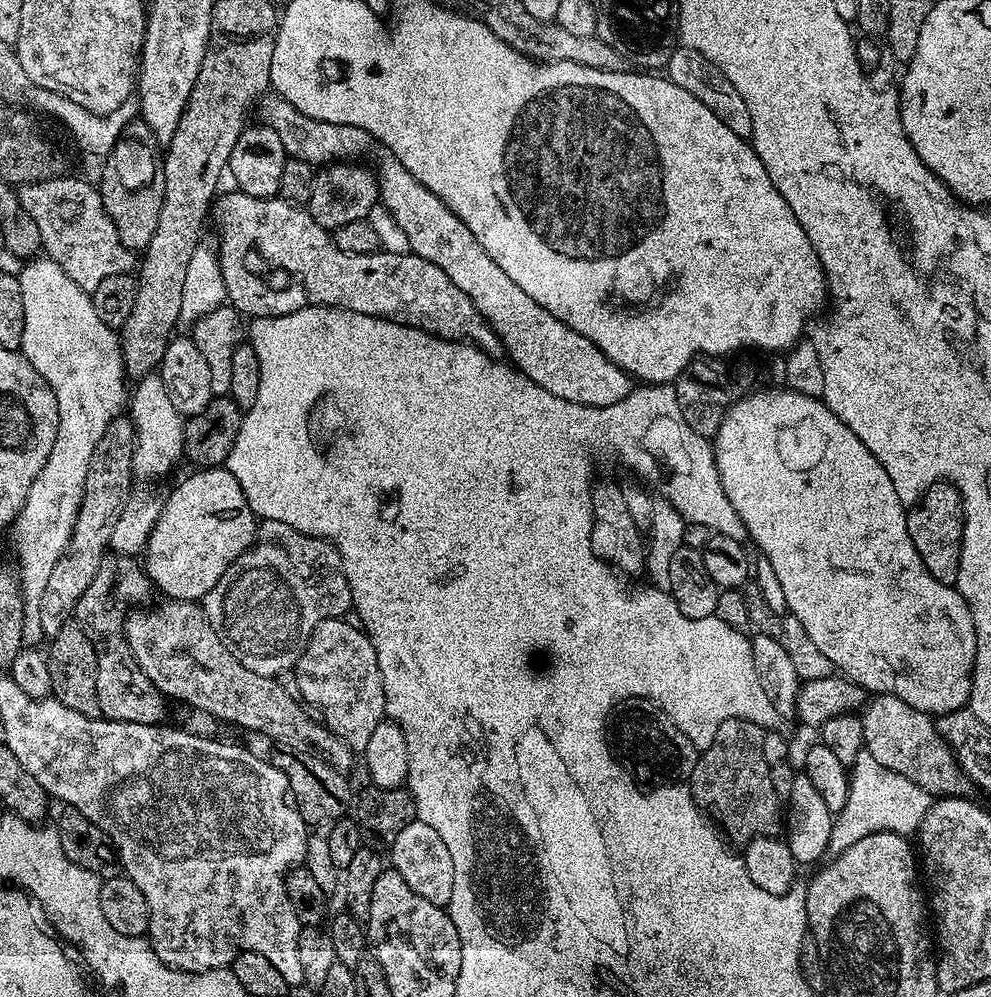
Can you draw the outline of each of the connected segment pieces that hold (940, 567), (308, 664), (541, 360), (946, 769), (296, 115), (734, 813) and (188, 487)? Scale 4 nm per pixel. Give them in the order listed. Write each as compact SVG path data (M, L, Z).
M947 482L930 486L924 497L908 508L908 529L910 542L914 542L914 550L918 550L926 570L930 570L938 582L955 585L964 533L964 503L960 491Z
M344 618L324 620L310 634L310 642L304 653L298 658L294 669L296 688L299 699L304 704L313 704L323 709L324 724L353 753L363 753L366 742L370 742L370 734L374 734L374 726L385 719L384 691L382 690L382 674L378 670L378 654L370 642L368 633L355 623L347 624Z
M380 150L374 163L376 179L380 182L379 203L394 218L394 222L406 234L408 247L417 256L434 262L474 302L474 306L484 315L484 321L493 328L502 342L507 359L518 371L533 380L542 390L566 398L566 402L585 404L591 408L614 406L632 393L633 377L623 372L617 364L610 362L590 338L570 330L561 320L554 318L550 310L538 306L522 286L514 286L506 275L506 270L498 266L482 250L478 238L470 234L452 211L434 193L386 150Z
M876 694L865 703L860 721L864 735L863 751L874 754L874 759L882 762L882 766L886 766L886 770L894 770L894 774L902 774L902 778L910 778L910 782L922 786L922 790L926 790L933 798L967 797L971 793L968 791L973 791L972 781L961 770L960 763L956 761L956 756L948 748L947 742L938 734L933 717L927 716L925 712L914 710L914 706L906 706L906 702L902 702L902 698L897 696Z
M275 94L269 95L263 104L264 109L261 110L259 119L263 123L269 124L282 138L282 146L288 151L289 157L305 160L306 163L313 166L323 166L333 162L355 161L363 152L374 148L371 134L358 126L318 122L314 118L303 116L298 110L294 110L294 106L290 106L290 102L281 100Z
M742 718L723 722L709 748L699 753L690 777L696 805L710 813L733 845L747 846L759 836L776 836L782 828L782 798L774 790L771 767L762 754L765 733L765 729Z
M227 467L206 468L193 471L193 473L193 476L186 477L172 493L167 493L167 495L164 496L164 505L160 511L160 517L148 539L148 546L146 549L146 557L148 556L148 560L146 559L146 574L152 579L153 585L155 585L159 591L161 588L161 590L165 592L163 595L167 597L167 599L200 602L203 601L204 596L210 590L214 590L218 578L222 578L224 571L227 570L228 567L231 566L245 550L247 550L247 548L252 547L253 542L256 541L258 520L257 517L252 515L250 502L246 502L246 494L242 494L242 486L238 486L238 478L234 478L234 474L230 474Z

